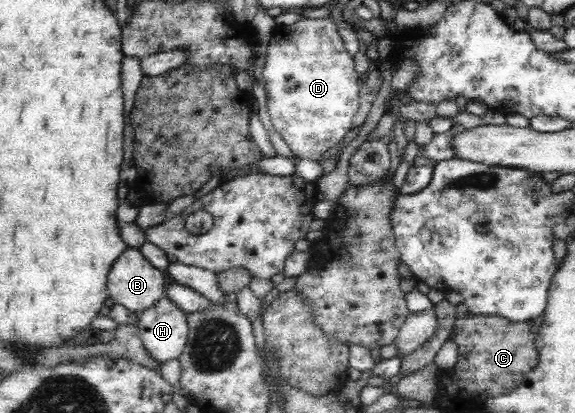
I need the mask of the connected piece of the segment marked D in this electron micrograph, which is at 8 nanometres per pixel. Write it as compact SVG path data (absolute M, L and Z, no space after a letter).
M301 18L289 26L278 26L269 41L269 55L267 65L262 69L262 79L267 93L267 112L292 154L319 162L323 153L343 140L353 127L360 100L359 81L353 58L345 50L332 18Z

